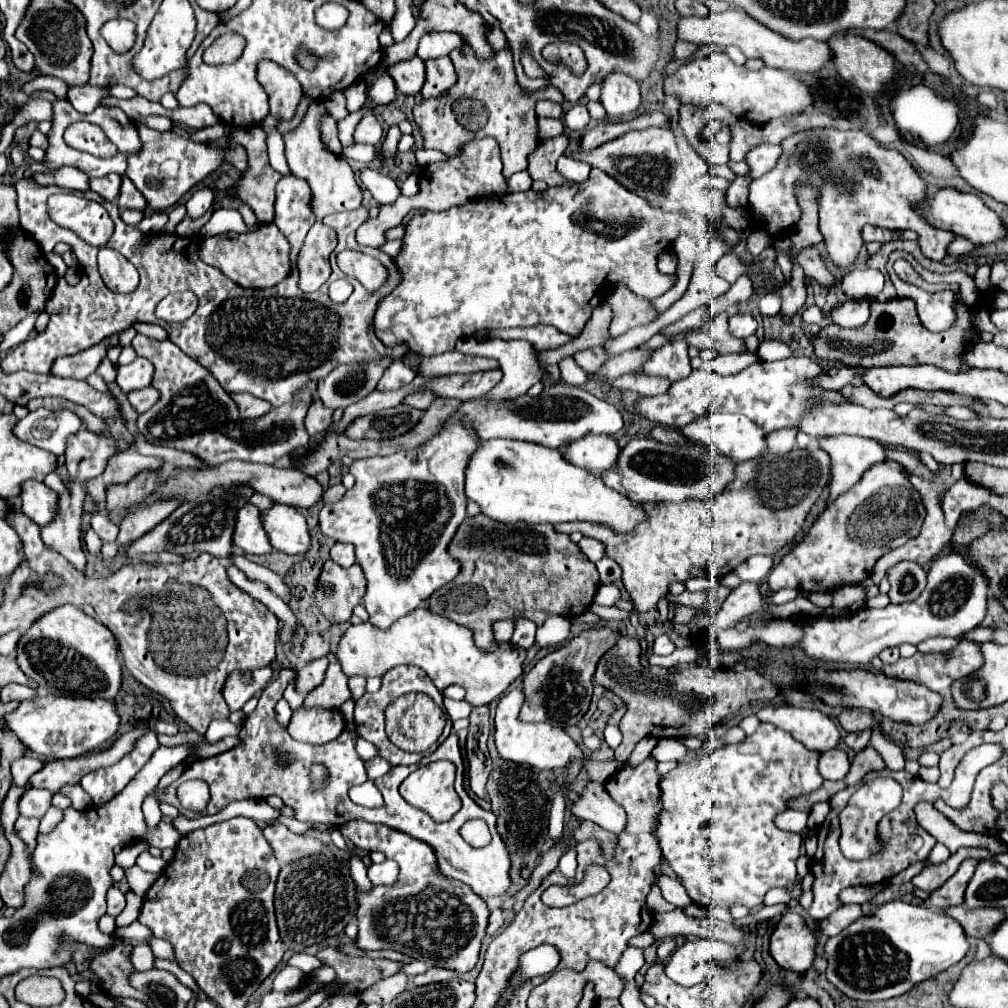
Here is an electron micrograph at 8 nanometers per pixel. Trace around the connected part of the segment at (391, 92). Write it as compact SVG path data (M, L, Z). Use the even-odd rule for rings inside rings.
M384 73L380 79L376 79L376 83L372 85L368 99L372 99L374 107L382 105L382 99L394 99L396 97L396 89L394 89L394 81L390 79L388 73Z

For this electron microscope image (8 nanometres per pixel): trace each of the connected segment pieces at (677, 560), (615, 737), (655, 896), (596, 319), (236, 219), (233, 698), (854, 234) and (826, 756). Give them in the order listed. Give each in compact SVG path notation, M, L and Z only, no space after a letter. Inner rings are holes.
M792 449L784 457L764 453L754 461L736 463L734 473L734 481L712 501L690 499L678 503L644 503L646 509L650 509L650 521L636 525L630 533L614 533L614 529L606 529L606 525L594 525L588 521L558 523L558 533L570 535L572 531L580 531L586 537L594 537L600 543L604 543L606 557L614 559L622 567L622 581L636 605L636 611L650 611L660 601L660 597L668 593L668 587L672 583L684 583L692 577L708 577L712 581L720 581L748 557L758 553L776 553L778 549L786 547L792 541L792 537L802 531L810 507L824 491L830 473L830 457L822 449L812 449L812 459L806 449Z
M606 725L604 739L606 739L606 743L610 745L610 749L616 749L616 747L620 745L620 741L622 741L622 735L620 735L618 727L614 727L614 725Z
M656 869L656 871L654 871L656 879L654 879L654 885L652 885L650 895L648 895L648 907L650 907L654 913L666 913L666 911L672 911L674 907L672 907L670 903L666 903L666 901L664 901L662 891L658 889L658 873L662 873L662 871L660 871L660 869Z
M606 301L602 305L596 305L582 333L572 343L554 351L542 351L540 357L544 359L544 363L556 365L566 355L574 355L578 351L594 346L603 346L609 339L607 334L610 317L614 317L614 311L610 309L610 305L606 305Z
M216 209L210 221L200 229L200 237L210 237L216 233L248 233L260 225L246 225L236 209Z
M266 667L266 669L256 669L254 673L232 673L226 681L226 689L224 689L224 701L226 705L236 711L236 709L242 709L242 705L254 697L254 693L258 689L262 689L268 679L272 675L272 669Z
M826 127L826 129L800 131L800 133L794 133L788 139L784 139L782 141L782 157L778 159L778 165L772 171L768 171L766 175L762 175L760 179L750 183L750 205L752 205L752 211L754 211L754 215L752 215L754 217L754 225L766 229L770 235L788 231L800 219L800 215L802 215L802 209L800 209L798 199L796 199L796 187L798 185L818 185L818 189L820 189L820 233L824 237L824 245L826 245L826 249L832 259L830 263L836 269L842 271L840 286L849 299L861 300L862 298L862 300L872 303L878 293L884 288L884 275L877 269L867 268L866 274L848 273L852 263L856 261L860 249L862 249L862 243L864 243L862 241L862 227L866 223L882 227L882 229L890 229L890 231L912 229L912 231L918 233L920 249L922 249L922 253L928 259L942 261L946 257L946 245L950 243L950 239L954 235L948 233L948 231L942 231L942 229L936 229L936 227L928 225L924 219L918 217L918 213L914 213L914 207L918 205L918 201L922 201L926 197L924 181L918 177L916 169L910 165L910 161L906 157L902 157L894 149L880 147L866 131L860 131L860 129L856 129L856 131L854 129L840 131L840 129L828 129ZM852 155L866 155L866 157L870 157L878 165L880 175L876 177L876 175L866 173L860 167L856 167L850 161Z
M840 747L828 749L826 753L820 755L818 769L824 779L844 779L850 769L850 759L848 759L846 751L842 751Z

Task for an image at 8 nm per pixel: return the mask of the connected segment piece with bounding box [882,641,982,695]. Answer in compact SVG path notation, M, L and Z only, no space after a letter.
M960 641L960 645L948 653L916 653L908 659L898 659L892 665L884 665L884 673L888 677L898 677L904 681L918 681L918 685L926 685L928 689L934 689L936 693L948 695L948 687L952 681L970 675L982 665L982 655L980 655L980 645L972 641Z

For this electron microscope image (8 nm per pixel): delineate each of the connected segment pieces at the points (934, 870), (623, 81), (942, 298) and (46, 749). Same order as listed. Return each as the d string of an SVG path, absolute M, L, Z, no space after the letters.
M962 847L962 849L958 849L946 863L924 867L924 869L912 879L912 883L914 883L914 887L932 893L932 891L936 891L938 887L942 887L942 885L956 873L958 865L960 865L964 859L991 859L995 855L996 854L984 847L978 847L978 849L976 849L976 847Z
M610 73L606 81L602 81L600 103L604 105L608 117L626 117L634 113L640 105L640 81L626 73Z
M894 251L890 255L890 261L886 265L890 279L896 287L898 297L908 297L916 301L916 309L918 309L918 317L922 321L922 325L930 331L948 331L954 327L956 323L956 303L962 303L962 281L960 281L960 291L942 291L942 293L928 293L922 291L916 285L904 283L892 269L892 263L900 257L906 257L906 253L902 251Z
M54 695L32 697L30 701L22 701L18 709L2 717L2 727L14 733L22 741L22 745L26 745L26 749L30 749L40 757L54 757L54 759L80 757L96 751L104 741L108 741L118 731L118 723L120 723L120 717L116 713L116 707L106 699L92 701L92 699L70 699L70 697L54 697Z

